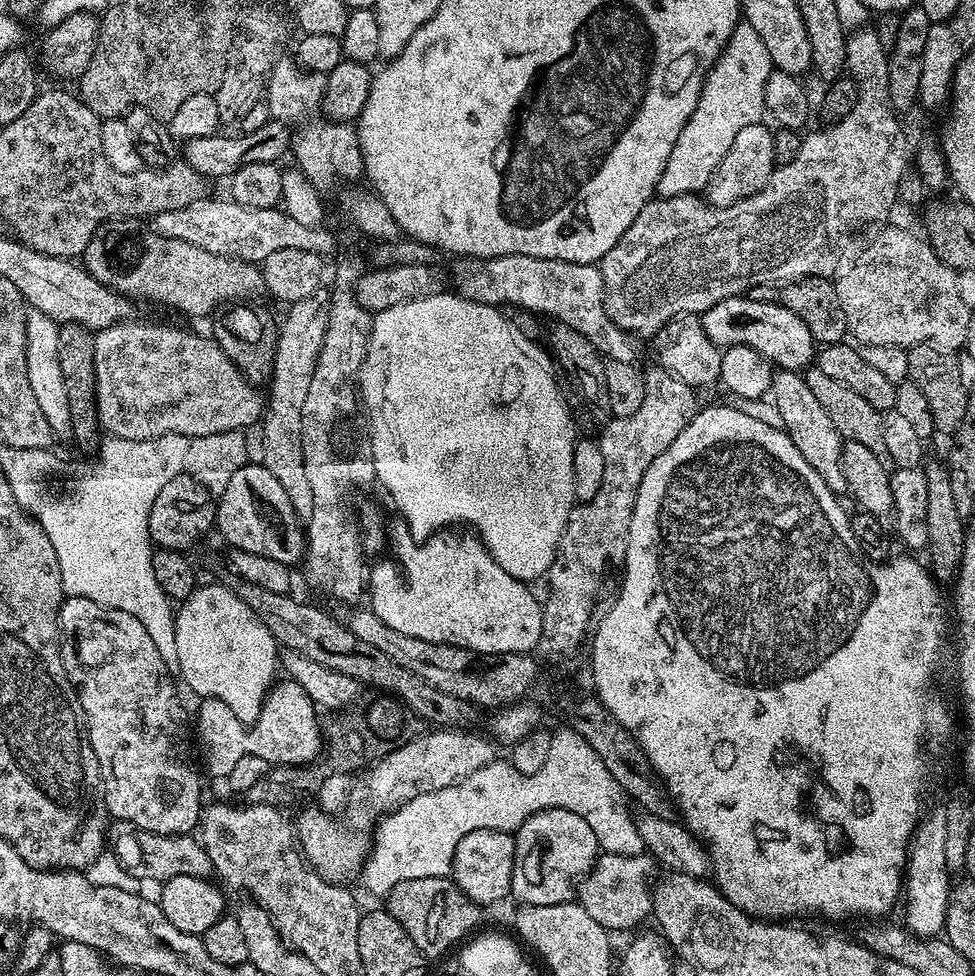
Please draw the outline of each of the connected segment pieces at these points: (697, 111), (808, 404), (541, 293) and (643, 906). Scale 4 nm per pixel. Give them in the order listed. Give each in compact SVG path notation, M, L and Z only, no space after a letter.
M752 22L744 23L737 23L728 45L704 77L704 88L694 106L694 114L690 114L664 167L658 189L660 196L699 193L731 151L738 134L746 126L761 123L760 115L765 115L764 91L774 71L772 55L759 28Z
M790 369L775 371L770 396L779 412L783 431L787 432L802 457L806 458L806 462L818 472L834 493L842 494L844 491L847 493L850 485L844 476L843 465L836 458L836 445L842 442L841 434L828 416L827 409L820 403L814 402L805 377Z
M537 256L464 258L456 263L460 264L453 266L452 280L456 283L455 291L462 294L464 299L493 306L513 304L514 307L525 308L528 312L541 312L544 316L553 316L551 318L553 321L586 334L586 338L590 338L590 342L594 342L596 349L609 361L628 360L635 354L636 348L632 345L633 337L619 324L615 324L608 314L608 305L604 298L604 279L596 264L579 264L565 260L538 258Z
M604 852L597 855L592 869L581 879L584 881L580 884L578 903L586 910L586 914L590 914L590 918L594 918L594 922L607 928L609 933L616 934L627 928L638 927L647 916L653 915L652 898L657 883L655 862L648 854L627 856Z

